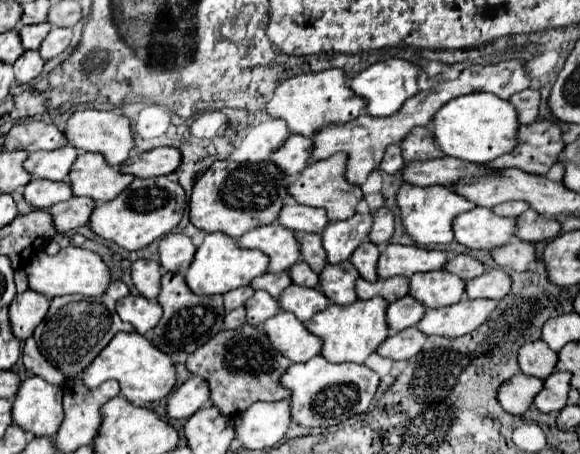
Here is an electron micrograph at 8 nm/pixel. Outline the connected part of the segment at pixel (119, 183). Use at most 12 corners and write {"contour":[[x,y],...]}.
{"contour":[[80,152],[68,174],[74,196],[114,200],[136,176],[98,152]]}

